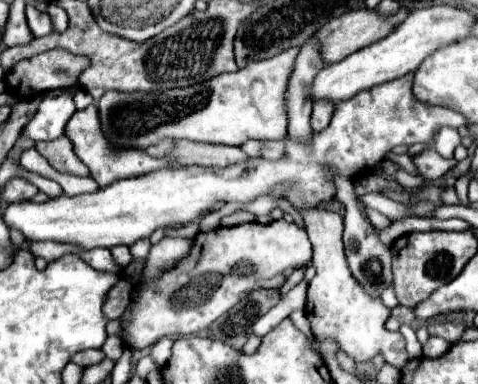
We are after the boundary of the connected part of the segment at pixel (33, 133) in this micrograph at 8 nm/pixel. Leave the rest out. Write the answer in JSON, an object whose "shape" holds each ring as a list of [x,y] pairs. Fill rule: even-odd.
{"shape":[[[69,94],[55,96],[55,98],[45,98],[39,104],[37,114],[29,122],[29,126],[23,128],[21,136],[27,136],[35,142],[39,140],[53,140],[65,134],[65,126],[69,118],[75,114],[75,102]]]}

